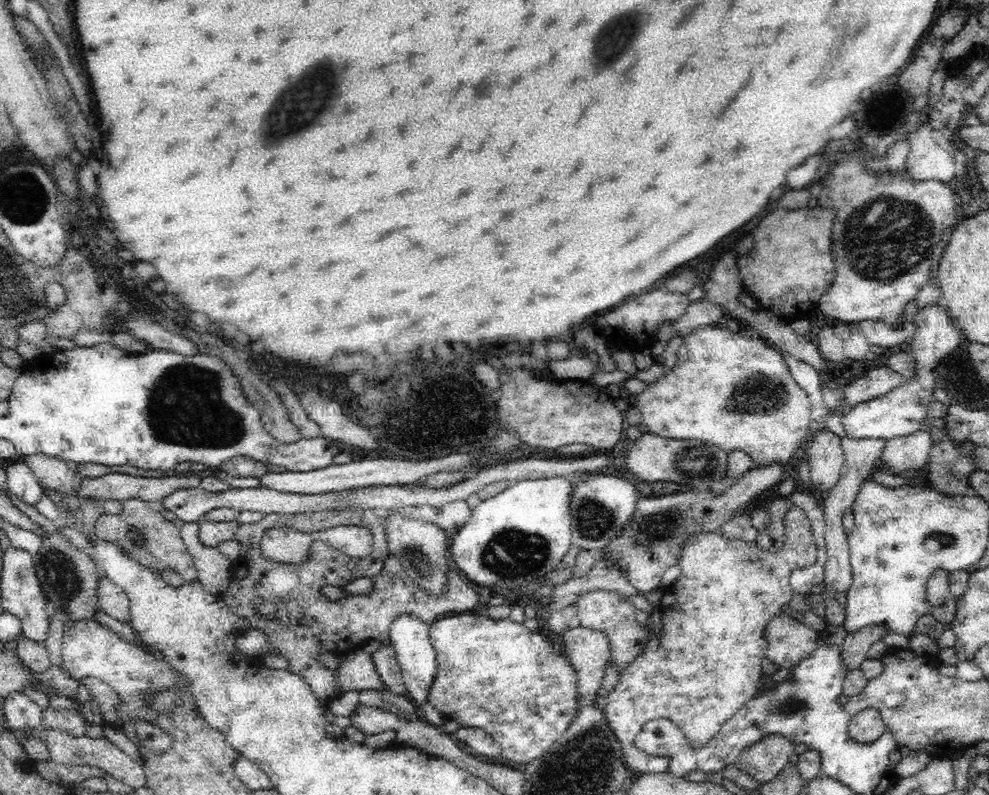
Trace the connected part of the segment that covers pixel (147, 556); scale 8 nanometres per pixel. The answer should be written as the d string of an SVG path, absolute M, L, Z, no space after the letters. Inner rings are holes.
M130 500L128 504L124 504L124 510L120 516L102 514L96 522L94 534L102 542L118 544L120 548L124 548L124 552L128 556L132 556L138 564L148 566L150 570L156 570L160 574L164 570L174 570L174 572L182 574L186 582L198 580L198 572L194 568L196 562L194 562L192 554L188 554L188 546L180 536L180 524L174 524L174 522L168 522L166 518L162 518L160 512L150 506L150 502Z

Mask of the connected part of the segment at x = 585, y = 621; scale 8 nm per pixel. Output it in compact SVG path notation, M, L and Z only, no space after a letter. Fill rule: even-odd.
M596 590L596 592L588 592L578 596L576 604L578 608L578 618L580 618L580 626L586 630L598 630L600 634L604 634L608 638L610 644L610 664L616 666L618 672L624 674L626 666L630 666L630 662L634 662L642 652L646 652L646 644L648 644L648 632L642 630L642 626L638 626L636 622L636 608L628 602L626 596L618 594L618 592L606 592L606 590Z

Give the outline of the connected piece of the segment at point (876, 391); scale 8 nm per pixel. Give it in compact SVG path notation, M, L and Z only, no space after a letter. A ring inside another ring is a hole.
M872 368L866 370L862 378L854 380L852 384L848 384L842 394L844 394L844 406L858 406L862 402L870 402L874 398L880 398L884 394L888 394L890 390L894 390L896 386L900 386L906 378L894 370L886 368Z

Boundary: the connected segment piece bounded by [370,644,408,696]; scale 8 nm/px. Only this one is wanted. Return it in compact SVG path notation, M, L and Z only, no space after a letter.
M384 644L376 652L372 652L370 656L372 656L376 672L378 672L380 680L384 682L386 690L390 690L390 692L394 692L398 696L408 696L408 690L406 690L406 684L404 684L404 676L402 676L402 668L400 668L396 650L390 644Z

